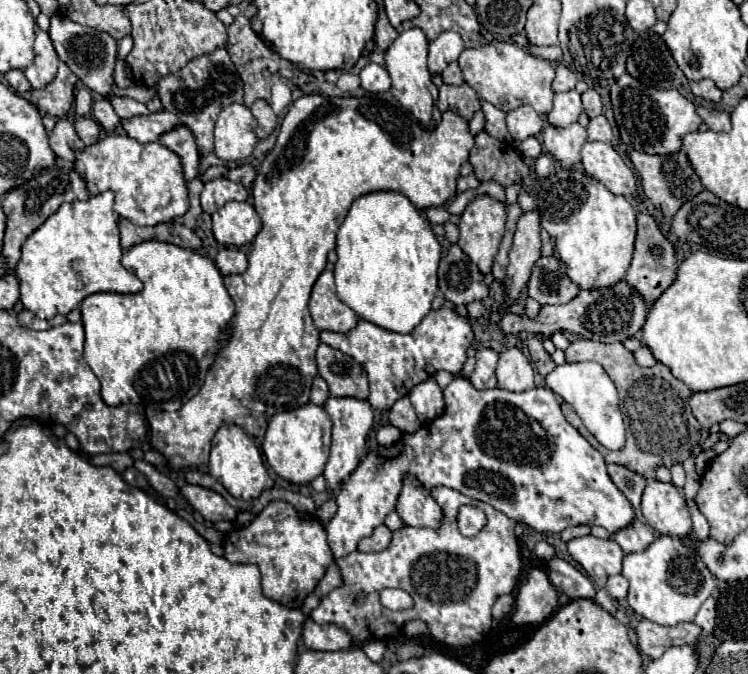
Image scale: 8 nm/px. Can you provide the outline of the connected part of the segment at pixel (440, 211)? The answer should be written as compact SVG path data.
M430 208L430 210L426 210L426 216L432 224L446 224L450 218L450 214L444 208Z

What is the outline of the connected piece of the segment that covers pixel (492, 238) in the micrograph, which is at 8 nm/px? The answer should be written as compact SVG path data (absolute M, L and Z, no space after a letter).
M480 196L476 198L460 218L460 248L470 256L482 274L488 274L492 260L498 252L506 222L506 208L502 202Z

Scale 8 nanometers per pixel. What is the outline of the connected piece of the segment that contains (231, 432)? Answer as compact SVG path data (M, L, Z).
M226 424L222 426L214 440L212 440L212 452L210 452L210 464L208 464L208 472L212 478L216 478L234 498L240 500L254 500L264 492L266 480L268 480L268 470L264 466L262 454L256 448L256 444L248 438L248 434L234 424Z

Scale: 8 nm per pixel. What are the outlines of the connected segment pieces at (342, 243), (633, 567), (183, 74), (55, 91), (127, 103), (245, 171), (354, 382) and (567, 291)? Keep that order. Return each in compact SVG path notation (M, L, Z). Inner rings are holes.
M372 192L358 198L338 230L336 254L336 294L360 318L384 330L408 334L432 310L432 300L438 292L436 272L440 262L440 244L432 232L430 222L422 216L418 208L412 206L412 202L406 196L398 192Z
M658 536L646 550L624 554L622 576L630 582L626 596L630 608L642 618L662 626L692 622L702 602L716 590L716 578L698 558L696 550L674 536Z
M218 48L214 54L194 58L180 72L166 76L158 82L158 94L164 104L164 110L176 114L194 134L200 154L210 154L214 150L214 122L220 110L228 104L244 104L242 80L236 74L236 68L224 48Z
M60 64L54 82L50 82L42 90L32 90L30 92L30 102L42 114L64 118L64 116L68 116L68 112L72 108L76 82L78 82L78 78L74 76L74 72L66 64Z
M112 98L112 106L114 106L116 114L122 120L128 120L128 118L134 118L134 116L142 116L142 114L150 114L146 104L136 102L132 98Z
M240 164L240 166L236 166L236 168L230 168L230 170L224 174L224 178L232 180L232 182L240 182L242 186L248 188L248 186L254 182L254 178L256 178L256 170L254 170L250 164Z
M320 344L316 352L318 374L326 380L330 396L348 396L358 400L368 400L368 378L364 368L344 352Z
M540 256L528 282L528 296L540 304L566 304L580 288L566 276L566 266L554 256Z

